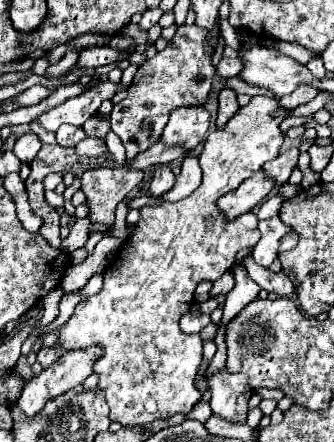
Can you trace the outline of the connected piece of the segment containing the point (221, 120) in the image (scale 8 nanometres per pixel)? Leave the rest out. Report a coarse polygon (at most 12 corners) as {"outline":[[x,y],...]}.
{"outline":[[222,89],[218,101],[216,125],[236,115],[240,109],[236,93],[232,89]]}

